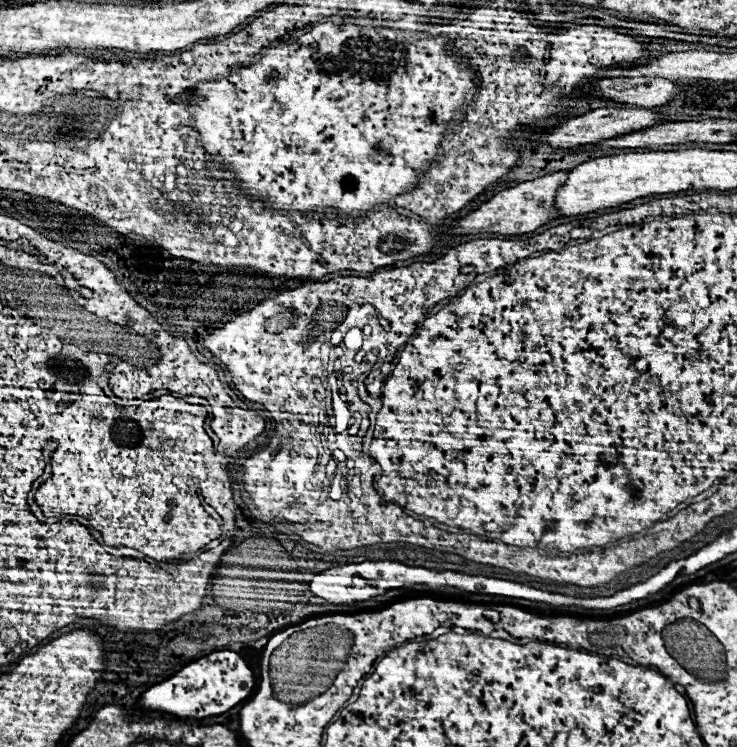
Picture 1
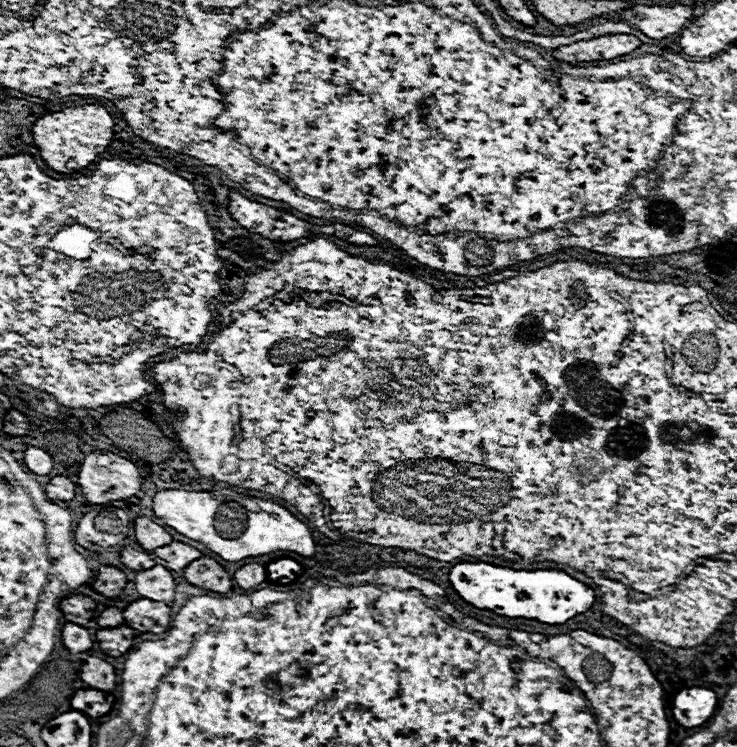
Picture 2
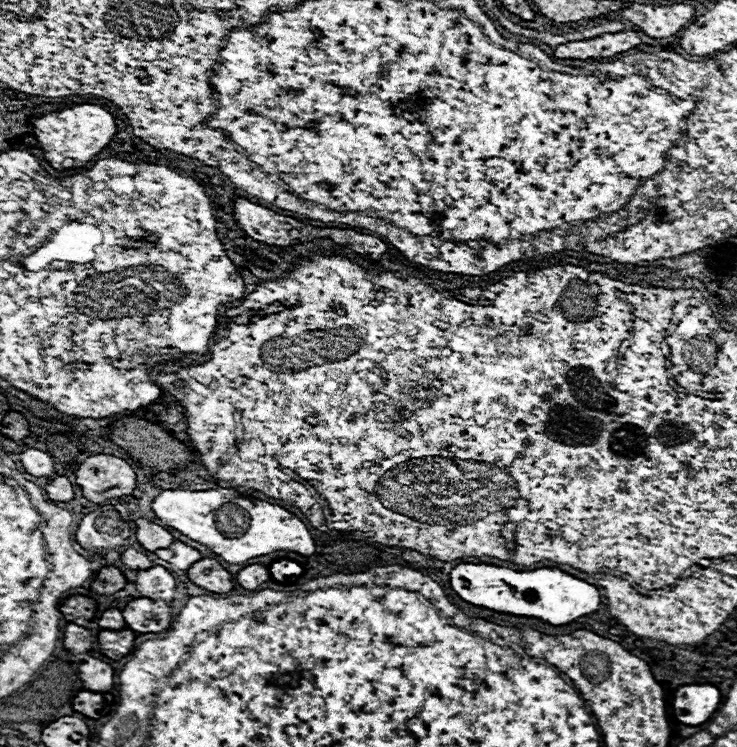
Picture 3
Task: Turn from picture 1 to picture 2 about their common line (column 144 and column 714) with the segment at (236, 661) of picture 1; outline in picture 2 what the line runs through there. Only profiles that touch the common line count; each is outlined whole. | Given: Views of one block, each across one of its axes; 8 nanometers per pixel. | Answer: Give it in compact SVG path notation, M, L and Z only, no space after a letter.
M684 688L674 696L672 714L684 728L702 726L708 722L718 706L718 696L710 688Z

